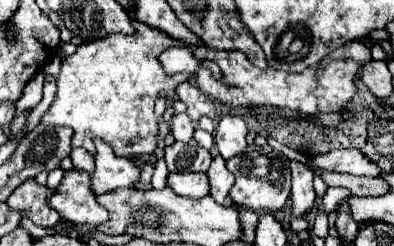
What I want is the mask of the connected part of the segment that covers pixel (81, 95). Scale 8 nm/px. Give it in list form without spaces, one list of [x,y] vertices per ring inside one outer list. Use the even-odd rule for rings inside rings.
[[[135,20],[133,24],[135,34],[111,34],[103,40],[81,44],[73,56],[63,60],[55,100],[41,118],[41,124],[71,126],[71,146],[81,146],[91,156],[95,156],[93,138],[101,138],[105,144],[109,144],[115,156],[133,158],[139,154],[153,154],[157,148],[157,116],[153,112],[157,94],[161,90],[175,88],[183,80],[189,80],[189,74],[167,76],[157,60],[165,48],[187,44]]]

